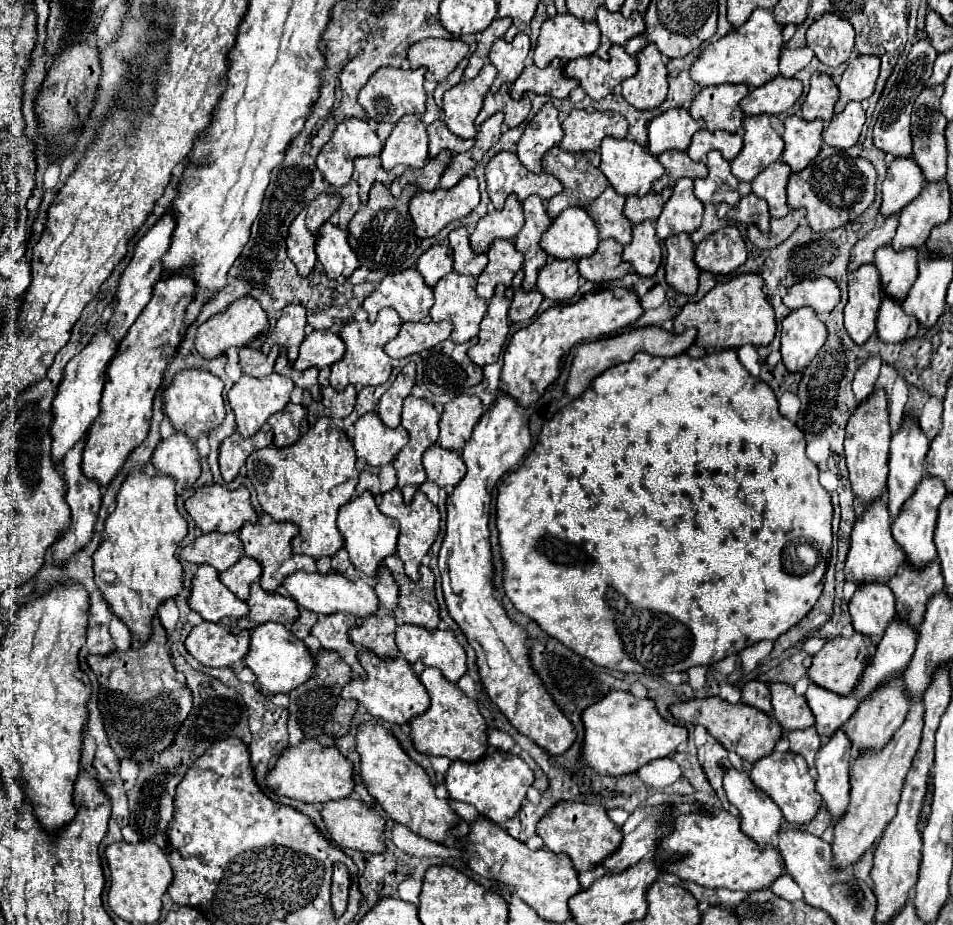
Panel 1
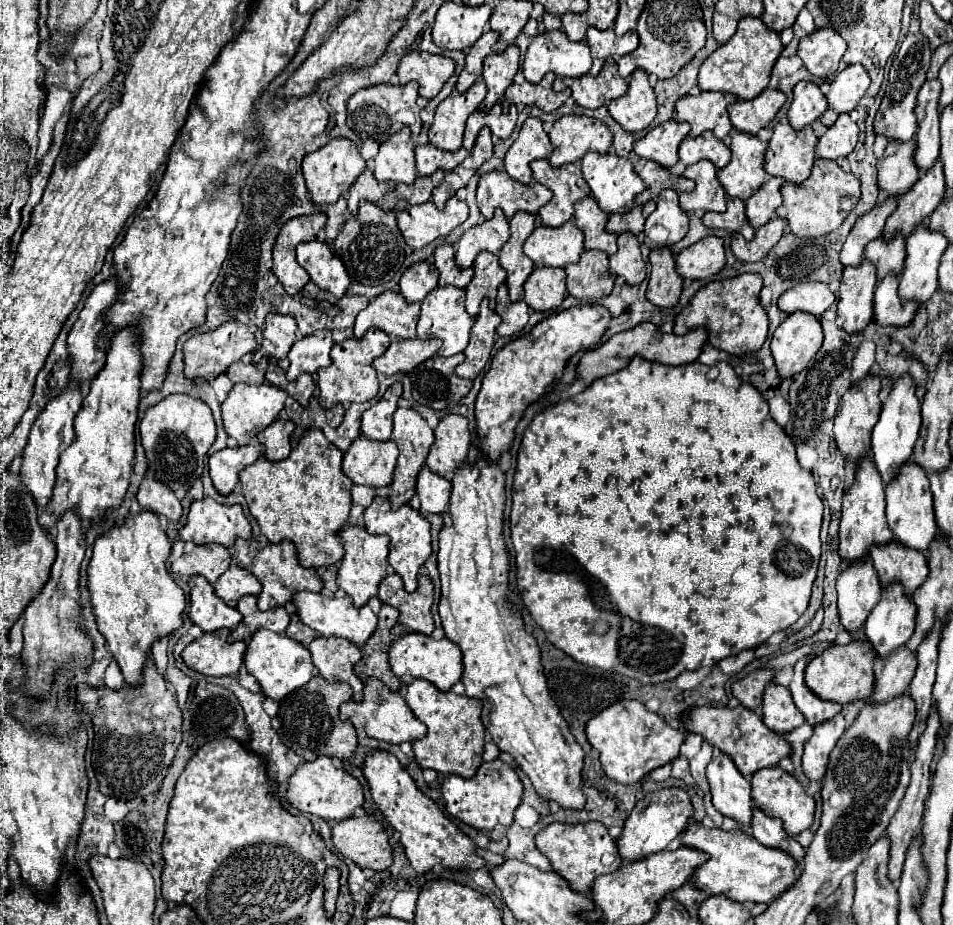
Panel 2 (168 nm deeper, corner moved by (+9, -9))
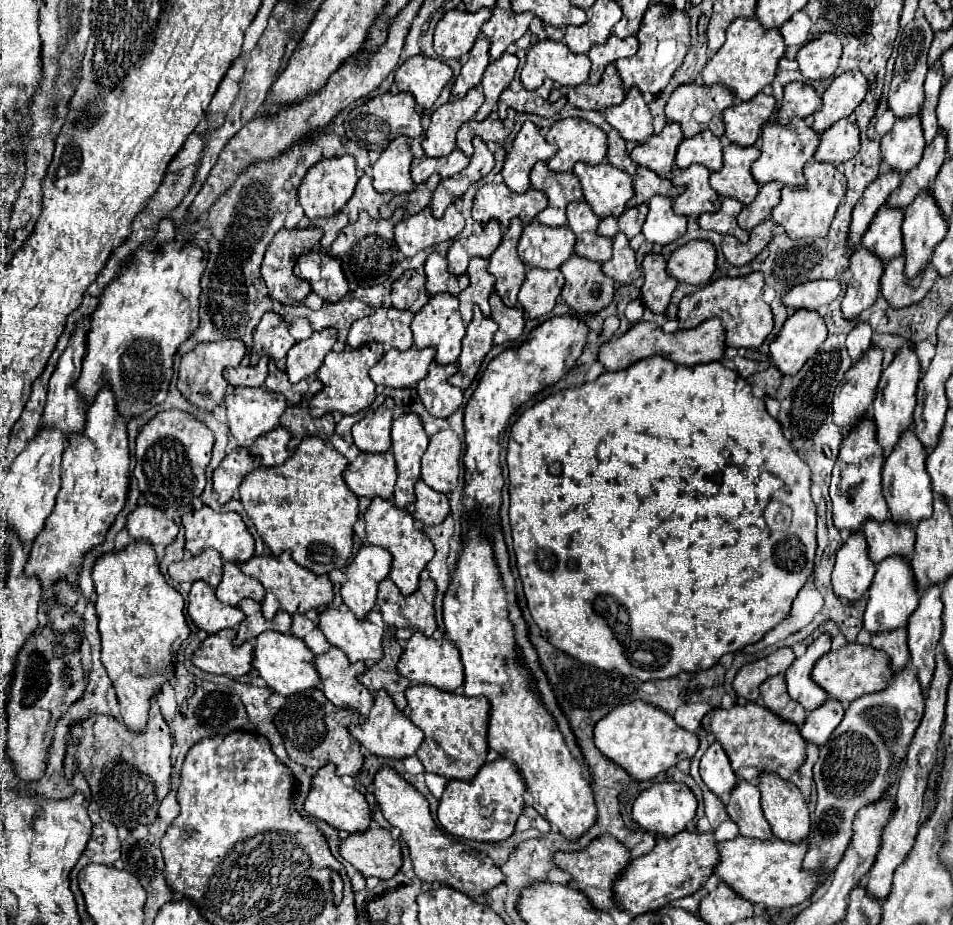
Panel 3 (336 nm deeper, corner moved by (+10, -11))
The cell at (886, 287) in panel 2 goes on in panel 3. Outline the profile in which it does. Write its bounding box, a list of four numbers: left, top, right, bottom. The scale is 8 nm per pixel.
[881,257,937,309]

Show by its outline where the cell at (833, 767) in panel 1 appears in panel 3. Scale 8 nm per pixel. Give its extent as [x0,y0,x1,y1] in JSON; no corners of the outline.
[801,699,845,747]

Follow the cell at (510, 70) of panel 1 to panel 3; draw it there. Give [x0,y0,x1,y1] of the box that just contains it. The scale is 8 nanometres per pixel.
[475,53,519,121]

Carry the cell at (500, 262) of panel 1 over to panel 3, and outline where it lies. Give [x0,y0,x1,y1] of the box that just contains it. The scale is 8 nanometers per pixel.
[457,257,495,325]

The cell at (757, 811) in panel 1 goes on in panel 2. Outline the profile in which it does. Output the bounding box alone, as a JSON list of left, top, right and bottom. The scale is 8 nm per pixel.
[706,753,752,825]

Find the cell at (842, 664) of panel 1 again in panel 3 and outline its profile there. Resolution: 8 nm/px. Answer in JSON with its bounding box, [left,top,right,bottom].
[811,643,893,703]

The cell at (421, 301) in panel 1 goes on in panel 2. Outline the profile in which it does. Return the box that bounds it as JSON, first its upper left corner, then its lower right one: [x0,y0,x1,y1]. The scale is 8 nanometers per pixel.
[354,291,420,339]

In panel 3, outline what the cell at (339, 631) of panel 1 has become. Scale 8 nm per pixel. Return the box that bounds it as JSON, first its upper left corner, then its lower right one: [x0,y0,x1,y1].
[315,647,373,717]

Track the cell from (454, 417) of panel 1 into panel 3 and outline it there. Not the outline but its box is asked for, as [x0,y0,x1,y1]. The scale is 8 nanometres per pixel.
[421,429,461,493]

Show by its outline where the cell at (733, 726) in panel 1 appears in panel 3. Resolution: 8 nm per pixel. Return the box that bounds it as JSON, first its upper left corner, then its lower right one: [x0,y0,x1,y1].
[701,703,807,781]

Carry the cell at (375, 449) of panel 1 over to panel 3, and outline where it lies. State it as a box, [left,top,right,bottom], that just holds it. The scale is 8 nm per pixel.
[343,451,395,497]

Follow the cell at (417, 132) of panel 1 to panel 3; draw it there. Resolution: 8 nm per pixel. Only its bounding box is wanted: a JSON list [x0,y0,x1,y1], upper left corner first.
[373,137,415,193]

